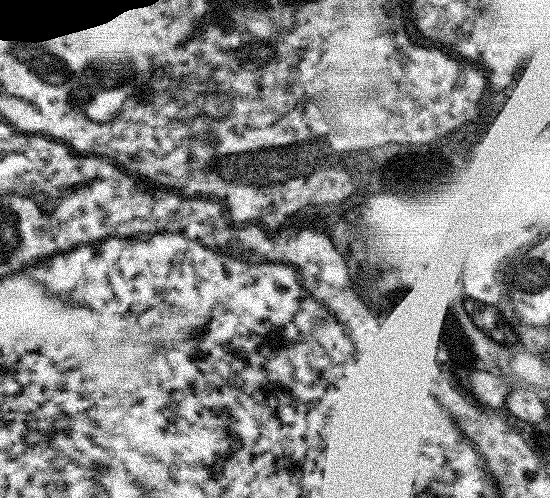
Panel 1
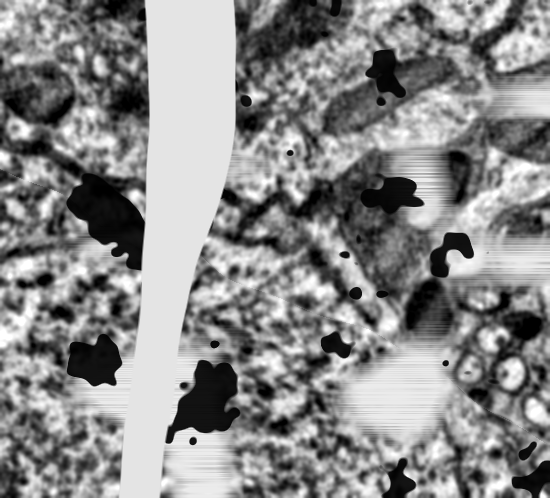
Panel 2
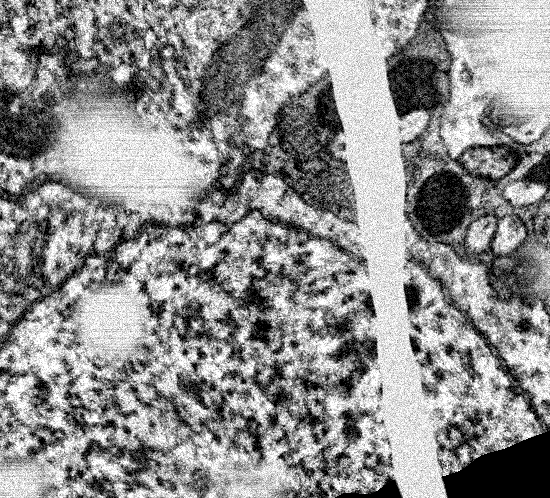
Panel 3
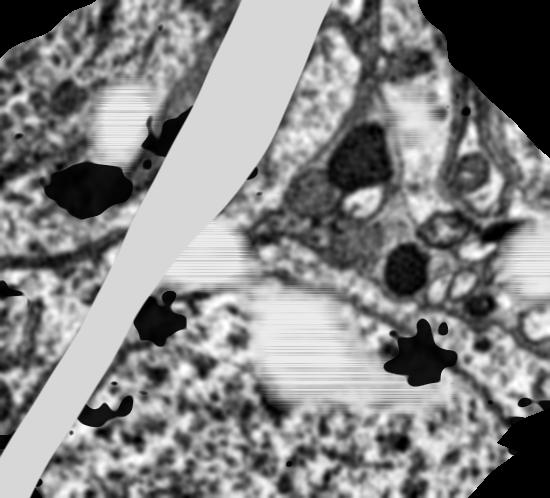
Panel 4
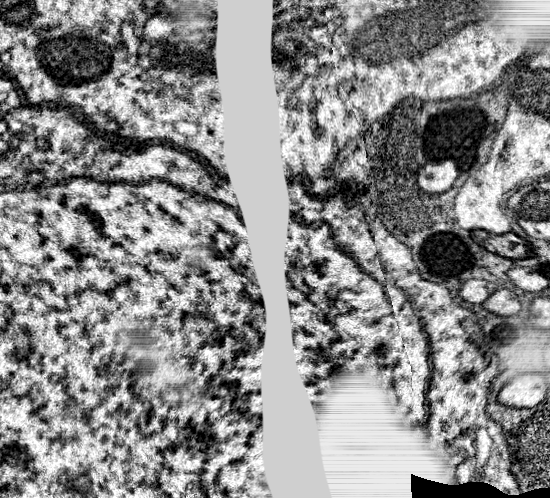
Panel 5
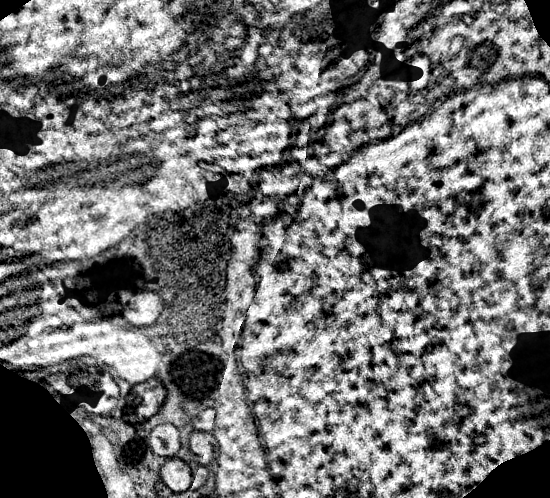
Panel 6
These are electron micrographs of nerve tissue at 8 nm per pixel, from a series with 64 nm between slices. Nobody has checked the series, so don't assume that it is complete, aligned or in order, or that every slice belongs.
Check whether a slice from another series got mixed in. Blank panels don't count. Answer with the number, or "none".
none

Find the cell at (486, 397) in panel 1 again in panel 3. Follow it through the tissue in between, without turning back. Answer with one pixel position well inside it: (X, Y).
(480, 236)

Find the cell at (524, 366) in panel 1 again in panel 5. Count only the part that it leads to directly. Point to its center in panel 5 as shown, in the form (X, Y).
(530, 280)

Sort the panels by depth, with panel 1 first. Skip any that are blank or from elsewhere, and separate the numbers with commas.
1, 4, 3, 5, 2, 6

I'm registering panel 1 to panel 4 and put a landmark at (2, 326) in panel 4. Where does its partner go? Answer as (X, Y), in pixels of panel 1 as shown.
(50, 179)

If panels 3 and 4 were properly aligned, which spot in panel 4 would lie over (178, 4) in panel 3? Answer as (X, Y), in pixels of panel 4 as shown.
(133, 50)

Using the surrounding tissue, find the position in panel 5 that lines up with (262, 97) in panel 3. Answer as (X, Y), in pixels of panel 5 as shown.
(391, 77)

